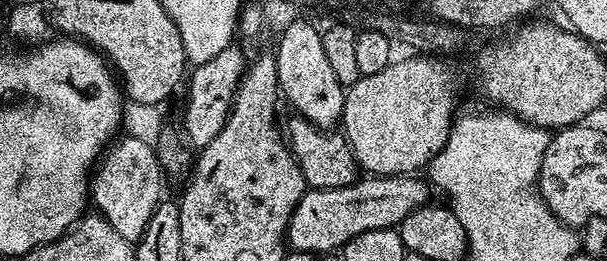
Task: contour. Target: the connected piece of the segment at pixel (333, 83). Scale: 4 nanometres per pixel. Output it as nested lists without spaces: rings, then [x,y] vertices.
[[[297,19],[285,27],[275,48],[277,56],[277,86],[280,94],[303,116],[319,128],[333,129],[341,122],[346,88],[335,77],[323,50],[321,31],[305,19]]]

